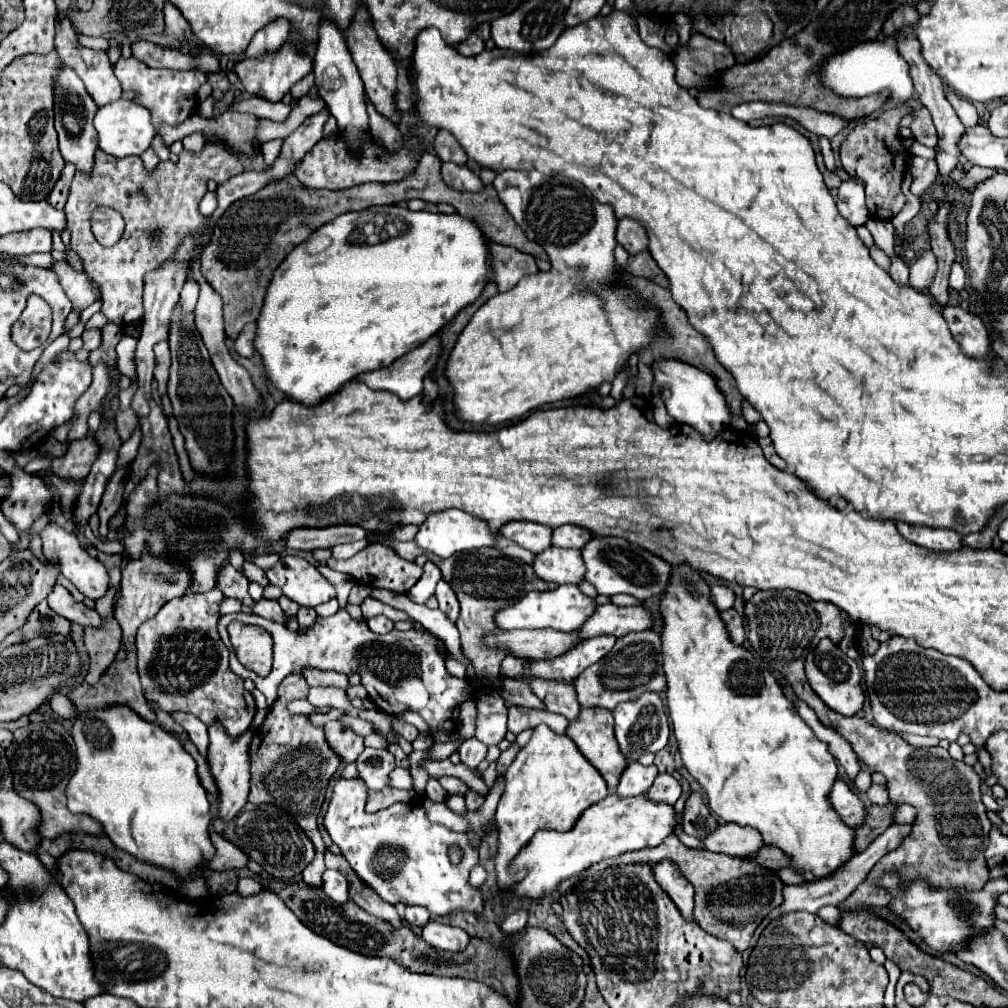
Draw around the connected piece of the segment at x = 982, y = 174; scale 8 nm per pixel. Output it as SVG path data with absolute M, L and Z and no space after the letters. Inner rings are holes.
M973 166L964 178L956 182L956 185L959 188L968 190L978 183L981 183L982 181L988 179L995 172L996 170L994 169Z

